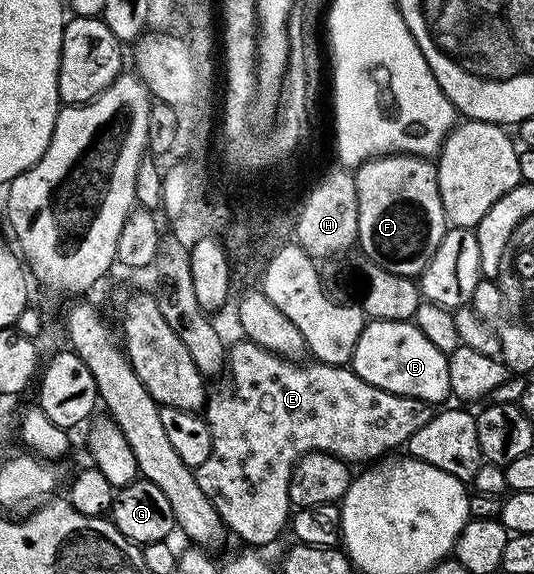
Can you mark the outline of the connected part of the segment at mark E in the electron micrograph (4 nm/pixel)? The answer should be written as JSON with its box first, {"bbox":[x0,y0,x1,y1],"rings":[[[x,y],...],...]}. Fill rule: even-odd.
{"bbox":[194,341,433,549],"rings":[[[250,341],[242,342],[233,345],[231,343],[226,352],[225,375],[231,378],[231,391],[212,390],[205,400],[205,422],[211,433],[211,455],[206,457],[199,467],[194,468],[194,473],[197,477],[197,485],[201,485],[201,493],[205,493],[205,497],[209,497],[213,509],[217,509],[224,528],[230,534],[232,531],[248,548],[264,549],[263,547],[269,546],[282,531],[285,531],[293,514],[291,498],[289,497],[289,481],[291,480],[291,471],[297,465],[297,461],[301,461],[301,457],[314,451],[324,451],[330,455],[336,455],[338,459],[344,459],[348,465],[356,465],[355,463],[367,465],[372,461],[382,460],[388,453],[394,452],[391,451],[394,447],[402,448],[407,439],[413,437],[413,433],[417,433],[417,429],[421,425],[425,425],[431,420],[433,407],[432,404],[420,399],[410,399],[404,395],[394,395],[385,389],[377,389],[373,385],[361,381],[361,377],[357,377],[350,366],[318,361],[299,363],[303,361],[292,361],[290,358],[275,355],[269,349]]]}

